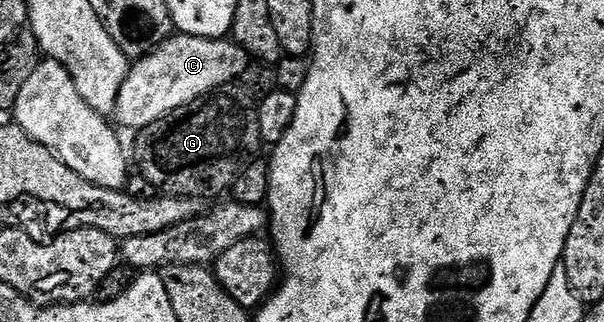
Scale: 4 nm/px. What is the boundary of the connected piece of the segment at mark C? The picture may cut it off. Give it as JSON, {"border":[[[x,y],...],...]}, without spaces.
{"border":[[[173,35],[129,68],[118,95],[115,120],[120,120],[131,131],[145,129],[178,107],[189,105],[194,99],[235,82],[245,64],[244,50],[231,40]]]}

